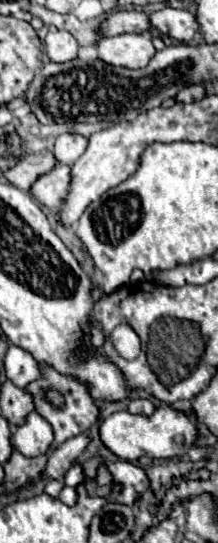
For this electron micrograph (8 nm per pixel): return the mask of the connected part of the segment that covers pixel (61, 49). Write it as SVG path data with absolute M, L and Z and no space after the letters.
M50 29L44 39L44 45L46 45L48 59L56 63L70 61L78 53L78 41L74 39L74 35L60 29Z

